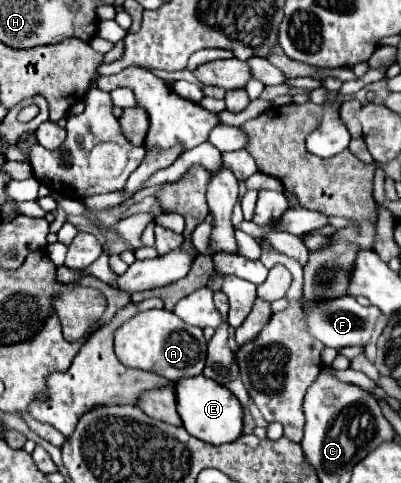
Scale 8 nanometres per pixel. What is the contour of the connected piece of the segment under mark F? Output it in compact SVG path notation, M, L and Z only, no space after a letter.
M349 296L335 298L333 302L319 302L319 306L311 306L311 310L305 310L305 316L307 328L311 330L311 334L315 334L315 338L319 338L325 346L341 350L347 346L367 346L381 310L377 306L361 306L353 296Z

